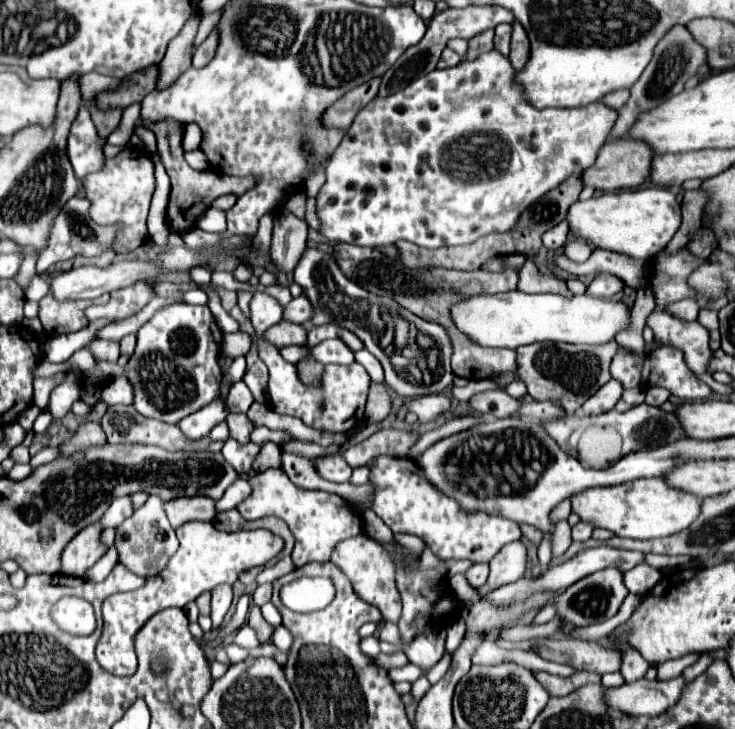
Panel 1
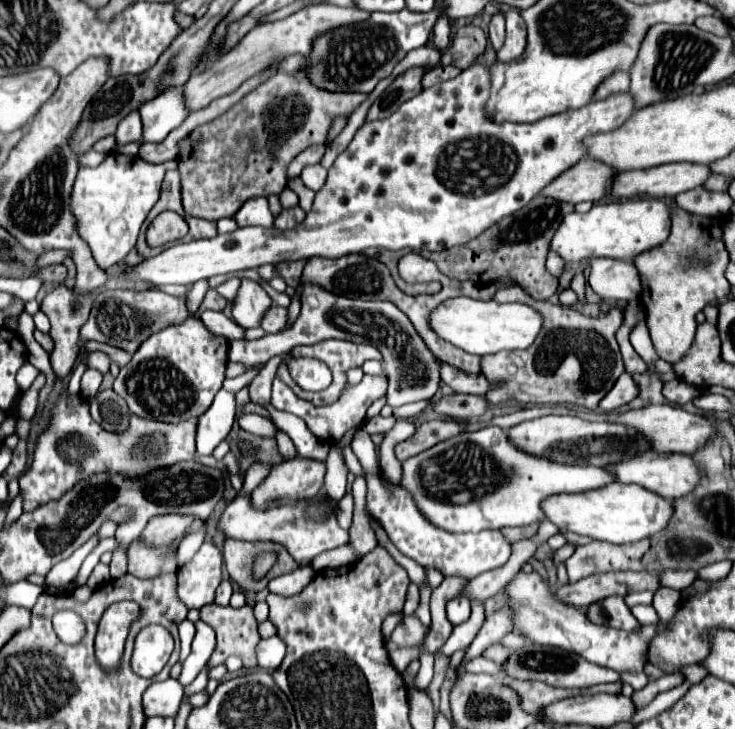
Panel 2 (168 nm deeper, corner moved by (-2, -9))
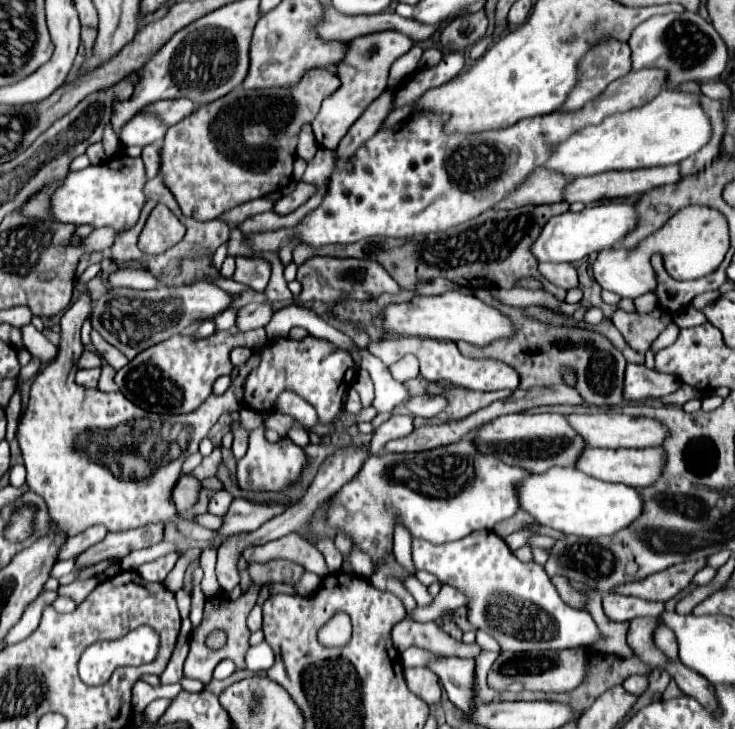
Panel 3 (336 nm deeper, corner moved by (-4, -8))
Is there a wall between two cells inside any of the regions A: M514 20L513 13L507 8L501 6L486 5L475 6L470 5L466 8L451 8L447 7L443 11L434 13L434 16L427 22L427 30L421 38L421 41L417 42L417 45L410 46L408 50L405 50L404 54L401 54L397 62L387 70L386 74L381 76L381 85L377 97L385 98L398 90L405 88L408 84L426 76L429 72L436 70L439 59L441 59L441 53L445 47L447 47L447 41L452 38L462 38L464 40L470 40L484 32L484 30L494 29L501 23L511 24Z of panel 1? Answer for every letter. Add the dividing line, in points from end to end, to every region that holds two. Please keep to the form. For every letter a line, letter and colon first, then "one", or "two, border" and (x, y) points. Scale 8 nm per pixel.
A: one

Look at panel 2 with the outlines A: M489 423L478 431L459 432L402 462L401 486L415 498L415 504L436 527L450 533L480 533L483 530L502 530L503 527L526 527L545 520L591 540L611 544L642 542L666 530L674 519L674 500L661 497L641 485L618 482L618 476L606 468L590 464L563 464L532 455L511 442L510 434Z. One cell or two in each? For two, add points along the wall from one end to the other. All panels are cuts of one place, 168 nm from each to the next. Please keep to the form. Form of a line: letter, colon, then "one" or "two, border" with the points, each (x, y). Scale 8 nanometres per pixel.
A: two, border (617, 482), (583, 493), (548, 497), (541, 504), (546, 519)

